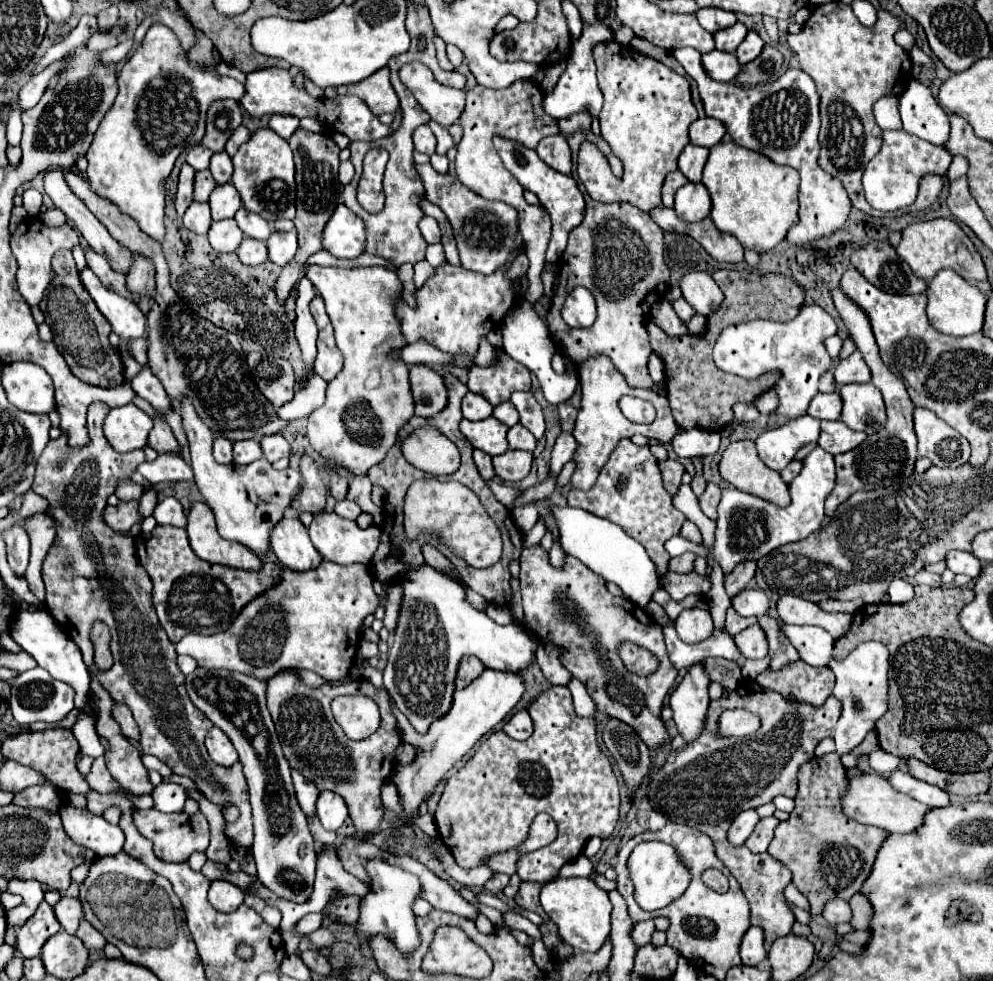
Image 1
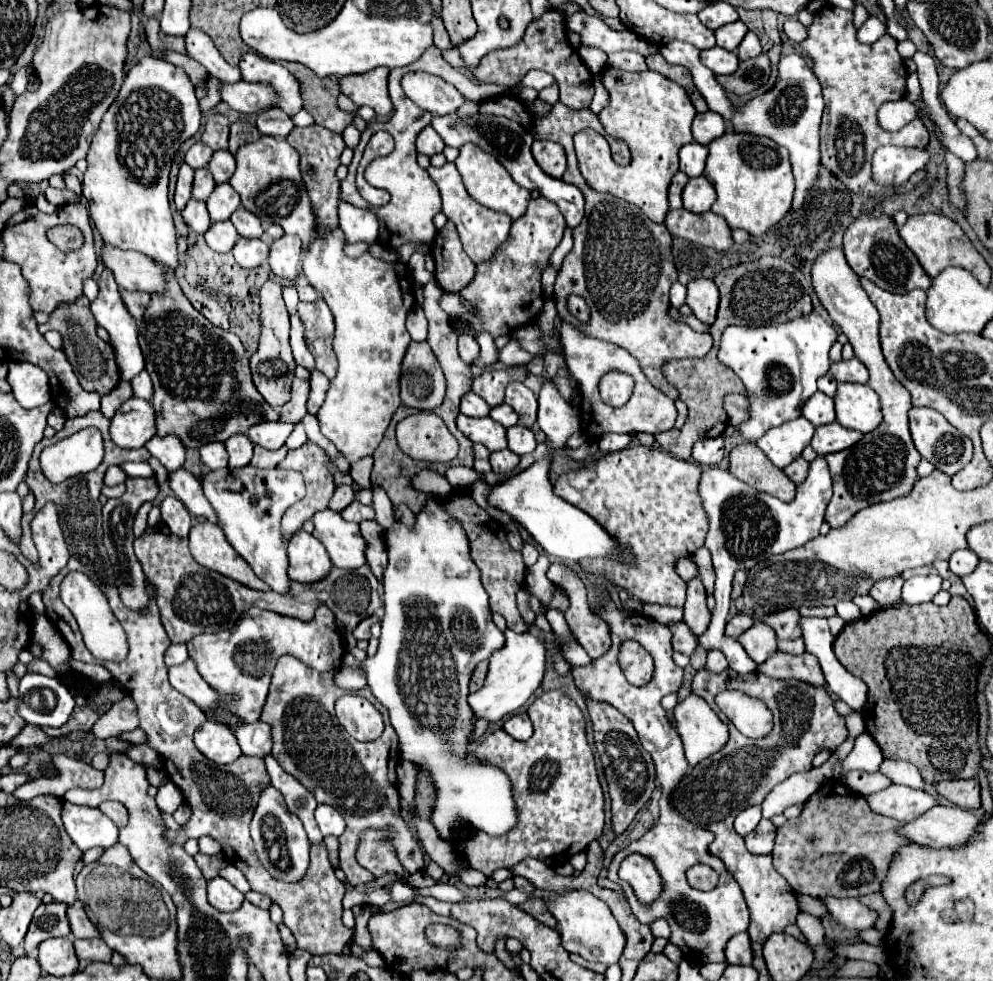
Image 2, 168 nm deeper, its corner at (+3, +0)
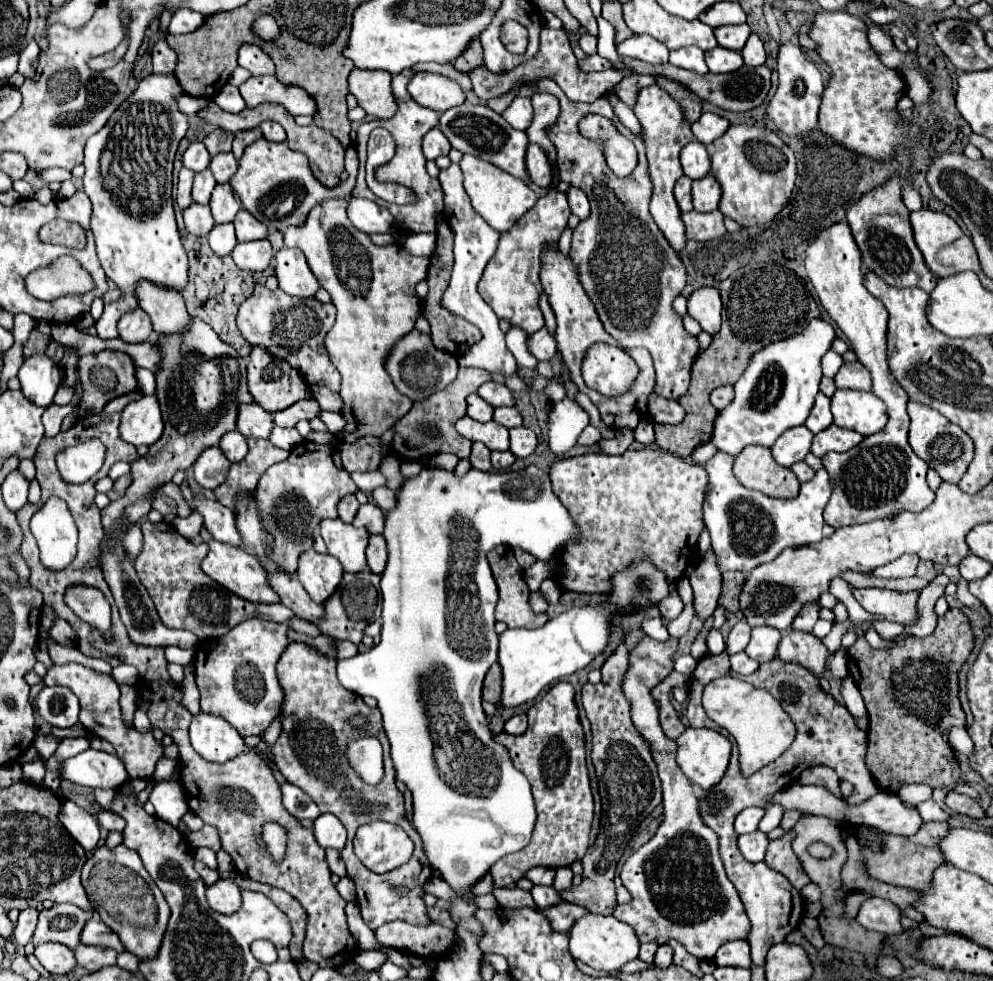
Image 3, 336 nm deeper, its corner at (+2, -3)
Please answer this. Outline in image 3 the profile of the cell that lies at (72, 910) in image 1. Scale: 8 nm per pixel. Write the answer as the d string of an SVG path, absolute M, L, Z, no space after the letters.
M94 914L94 918L86 924L86 930L82 930L82 944L88 946L102 946L102 948L112 948L116 952L124 952L126 948L122 946L118 934L110 930L100 918Z

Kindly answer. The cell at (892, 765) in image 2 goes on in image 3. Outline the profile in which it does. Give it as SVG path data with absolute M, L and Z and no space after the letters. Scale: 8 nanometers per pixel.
M928 800L922 806L918 806L918 812L922 814L924 824L926 822L948 822L950 820L950 814L946 814L934 800Z

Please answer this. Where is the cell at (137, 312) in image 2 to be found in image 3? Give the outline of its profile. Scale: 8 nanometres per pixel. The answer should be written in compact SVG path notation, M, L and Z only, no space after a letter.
M134 310L134 314L124 314L118 322L118 338L126 344L140 344L150 338L150 318L144 310Z

